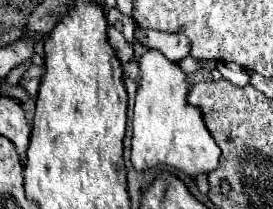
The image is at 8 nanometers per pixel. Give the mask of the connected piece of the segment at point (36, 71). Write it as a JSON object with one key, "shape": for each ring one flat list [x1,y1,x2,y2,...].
{"shape":[[32,64,32,66,24,72,24,76,20,78,20,84,18,84,18,86,22,86,22,88,30,94,30,98,36,96,36,90,38,90,38,84,40,84,40,78,42,78,42,72,44,72,44,66]]}

